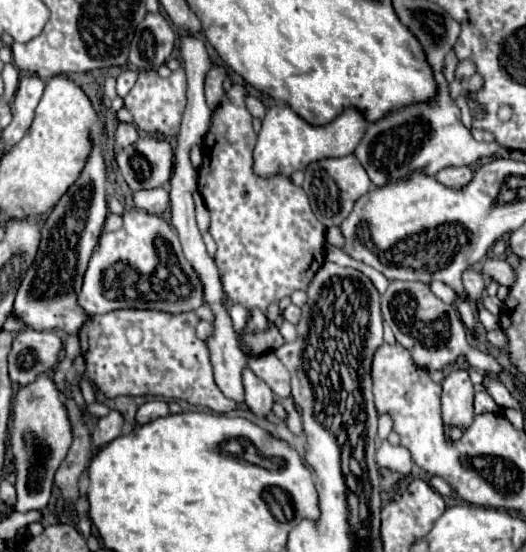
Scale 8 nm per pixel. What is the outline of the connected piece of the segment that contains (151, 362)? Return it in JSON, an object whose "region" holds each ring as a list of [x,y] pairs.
{"region":[[[117,309],[105,315],[91,315],[79,331],[81,351],[85,359],[85,375],[89,381],[97,385],[97,389],[105,397],[119,395],[153,395],[165,399],[183,399],[197,407],[207,407],[215,413],[229,413],[237,403],[227,399],[213,381],[213,367],[209,361],[207,345],[197,339],[195,327],[199,317],[195,313],[169,315],[161,311],[145,311],[145,309]]]}

